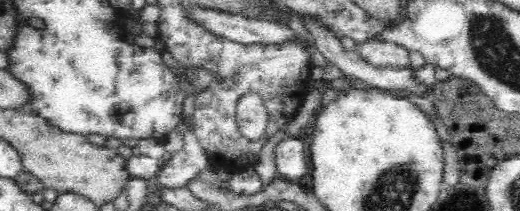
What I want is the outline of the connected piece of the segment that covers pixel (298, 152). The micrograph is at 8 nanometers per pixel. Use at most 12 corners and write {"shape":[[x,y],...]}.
{"shape":[[301,135],[275,146],[279,177],[299,183],[309,164]]}

